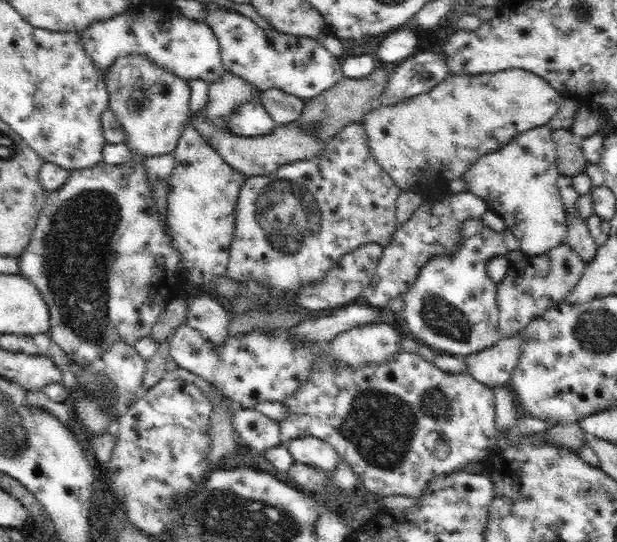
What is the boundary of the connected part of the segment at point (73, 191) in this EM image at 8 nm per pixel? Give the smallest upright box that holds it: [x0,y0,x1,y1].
[18,124,245,365]

